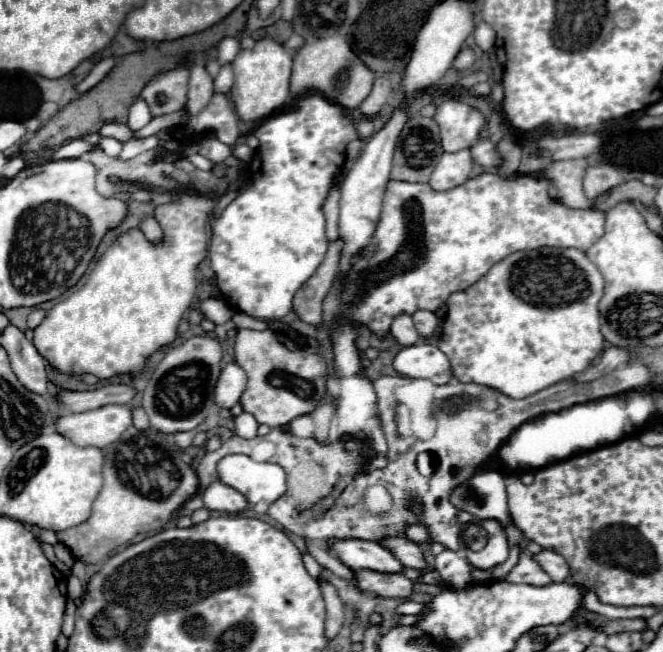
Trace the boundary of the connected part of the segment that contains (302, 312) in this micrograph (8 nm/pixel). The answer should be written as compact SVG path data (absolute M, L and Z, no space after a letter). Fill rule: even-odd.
M334 241L328 247L324 263L318 267L318 271L302 285L302 289L294 297L294 311L304 323L310 323L314 327L322 325L322 301L328 295L328 289L332 287L332 281L338 271L338 259L340 259L342 241Z

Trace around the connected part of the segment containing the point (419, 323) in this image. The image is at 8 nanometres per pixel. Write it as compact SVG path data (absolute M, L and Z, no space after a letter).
M416 311L412 315L412 321L414 321L414 325L422 337L430 337L438 327L438 319L432 311Z

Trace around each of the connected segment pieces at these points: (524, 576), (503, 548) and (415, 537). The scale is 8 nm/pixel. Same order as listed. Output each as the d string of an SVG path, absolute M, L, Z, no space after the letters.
M522 551L518 565L506 575L506 579L510 583L528 583L528 585L550 585L552 579L544 573L544 569L540 569L540 565L532 559L532 555L528 551Z
M486 519L480 521L480 525L486 531L486 545L480 551L472 551L466 547L466 557L468 561L476 567L476 569L492 569L498 563L506 561L510 545L508 545L508 537L506 537L506 529L494 521L494 519Z
M406 523L404 535L406 535L410 541L418 543L418 545L430 543L430 533L428 533L426 525L422 525L422 523Z

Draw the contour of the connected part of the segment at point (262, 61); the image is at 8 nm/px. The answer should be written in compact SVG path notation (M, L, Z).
M262 37L252 49L242 49L232 61L234 85L230 89L230 99L234 101L236 113L242 121L256 121L282 109L290 99L290 71L292 55L272 37Z

